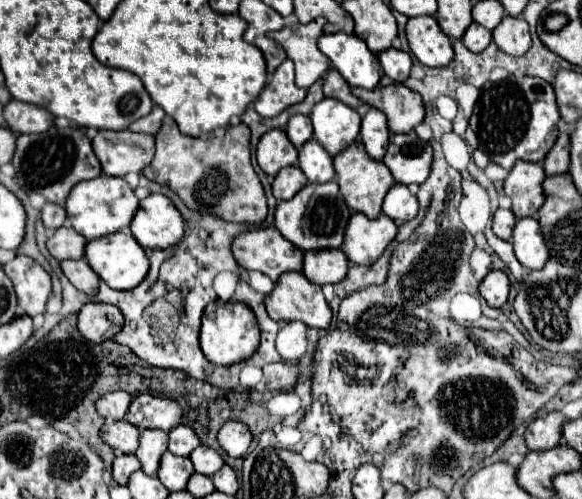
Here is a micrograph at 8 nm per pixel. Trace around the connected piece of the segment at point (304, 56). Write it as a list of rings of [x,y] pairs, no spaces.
[[[315,18],[305,26],[293,24],[269,34],[269,38],[279,42],[285,48],[287,56],[295,62],[295,82],[299,88],[307,90],[331,68],[325,54],[321,54],[317,48],[317,38],[323,34],[323,26],[325,18]]]

